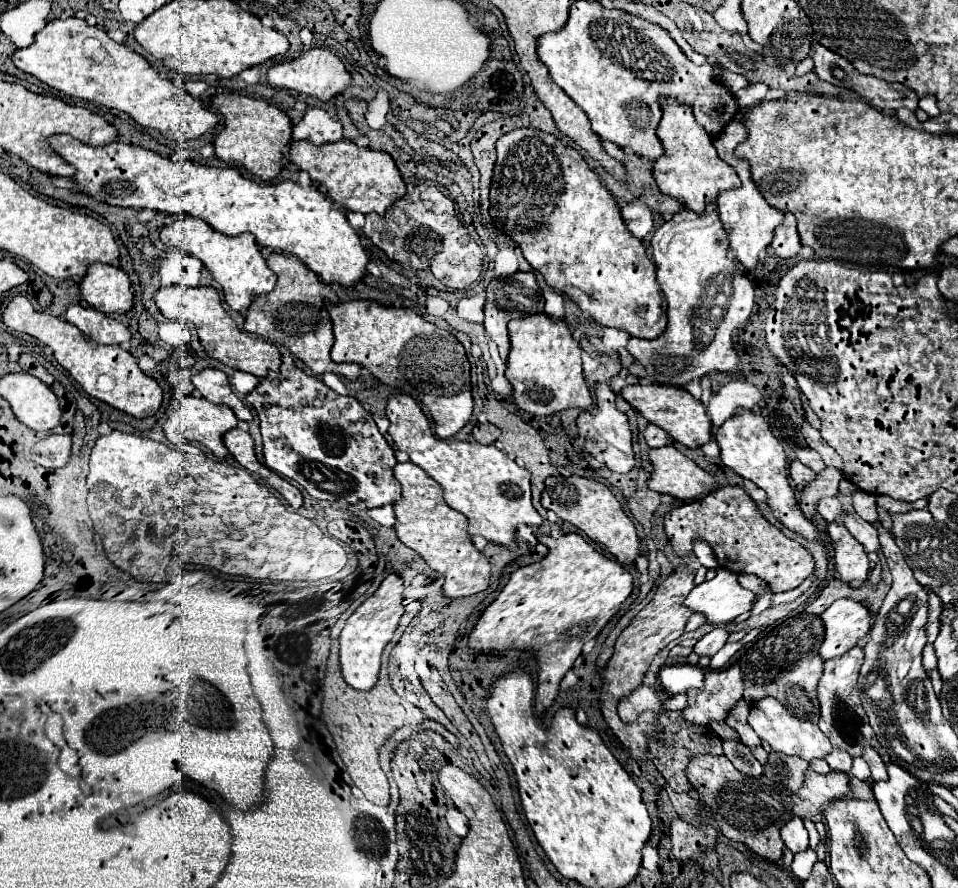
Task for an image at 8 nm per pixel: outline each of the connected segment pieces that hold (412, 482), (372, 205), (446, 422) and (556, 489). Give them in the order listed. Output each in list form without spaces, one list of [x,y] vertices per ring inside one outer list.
[[[412,461],[398,463],[394,477],[402,485],[402,499],[394,503],[394,531],[406,547],[414,549],[434,571],[444,575],[444,595],[466,597],[488,589],[490,563],[470,541],[466,531],[466,517],[444,503],[442,487]]]
[[[292,141],[288,159],[298,167],[310,173],[312,181],[324,185],[328,195],[338,207],[346,207],[348,211],[358,213],[386,213],[390,205],[394,205],[404,193],[406,183],[394,163],[394,159],[386,151],[374,151],[368,147],[358,147],[352,141],[334,141],[324,145],[314,145],[310,141]]]
[[[358,299],[336,305],[330,311],[334,325],[332,359],[336,363],[358,363],[372,371],[382,383],[414,397],[428,409],[438,437],[456,435],[472,415],[470,363],[462,343],[446,329],[424,321],[406,307],[386,307],[378,301]]]
[[[576,475],[548,477],[546,489],[542,493],[542,507],[554,511],[562,521],[568,521],[574,527],[578,527],[594,543],[598,543],[604,549],[604,553],[620,561],[624,567],[636,565],[636,559],[640,557],[640,539],[636,535],[636,527],[630,521],[630,517],[622,511],[618,499],[606,485]]]

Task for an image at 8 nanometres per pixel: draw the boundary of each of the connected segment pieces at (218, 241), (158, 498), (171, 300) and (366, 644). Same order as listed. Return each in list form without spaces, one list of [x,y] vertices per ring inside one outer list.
[[[184,217],[184,219],[174,221],[172,225],[166,225],[160,231],[160,239],[166,247],[178,247],[198,257],[204,263],[204,267],[212,273],[212,277],[222,285],[224,299],[234,311],[244,313],[256,295],[270,293],[276,285],[276,275],[270,269],[266,269],[266,261],[260,253],[260,247],[256,245],[254,235],[250,233],[230,237],[230,235],[222,235],[220,231],[212,229],[202,219]]]
[[[112,431],[108,435],[98,437],[98,441],[96,441],[94,449],[92,449],[92,455],[90,455],[88,509],[90,509],[90,517],[94,521],[96,533],[102,537],[102,545],[104,545],[106,557],[116,567],[120,567],[122,571],[130,573],[138,581],[168,583],[168,581],[172,581],[174,577],[180,575],[182,565],[208,567],[208,569],[216,569],[216,571],[226,573],[226,575],[242,575],[242,577],[252,577],[252,579],[270,579],[270,581],[276,581],[276,583],[280,583],[280,581],[318,581],[318,579],[326,579],[326,577],[338,573],[346,565],[346,551],[342,549],[338,539],[322,533],[318,529],[318,525],[312,523],[310,519],[306,519],[306,517],[302,517],[298,513],[290,513],[280,503],[280,499],[268,489],[268,485],[264,485],[262,481],[254,479],[254,475],[250,475],[246,469],[234,467],[234,465],[224,463],[220,459],[214,459],[202,447],[192,445],[192,443],[162,445],[158,441],[152,441],[152,439],[126,435],[126,433],[120,433],[120,431]]]
[[[184,285],[160,287],[154,295],[154,303],[166,319],[180,321],[180,323],[190,321],[196,327],[198,339],[200,339],[204,351],[208,353],[208,357],[218,359],[232,369],[248,371],[262,379],[262,377],[266,377],[266,373],[270,369],[276,371],[282,363],[280,351],[276,345],[272,345],[260,337],[252,337],[250,333],[244,333],[236,327],[236,323],[224,311],[218,291],[214,287],[184,287]]]
[[[388,575],[382,585],[376,589],[372,597],[368,597],[346,621],[342,635],[340,635],[340,665],[344,681],[358,689],[358,691],[370,691],[378,681],[380,671],[380,655],[384,647],[390,643],[398,621],[404,613],[402,599],[404,599],[404,585],[398,575]]]

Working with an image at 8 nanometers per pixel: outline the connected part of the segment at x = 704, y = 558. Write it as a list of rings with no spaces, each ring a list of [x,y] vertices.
[[[696,539],[692,545],[694,545],[694,553],[696,553],[698,561],[700,561],[704,567],[708,567],[708,569],[718,569],[718,567],[720,567],[720,563],[718,563],[712,547],[710,547],[704,539]]]

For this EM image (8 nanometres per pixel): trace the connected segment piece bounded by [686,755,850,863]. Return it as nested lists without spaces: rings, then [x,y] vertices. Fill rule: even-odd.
[[[724,755],[694,757],[694,761],[690,761],[690,765],[686,769],[686,775],[688,775],[692,789],[698,793],[696,799],[714,817],[714,821],[718,823],[718,829],[722,831],[724,837],[744,843],[756,855],[760,855],[768,861],[774,861],[774,863],[778,863],[782,859],[782,849],[778,849],[778,847],[782,847],[780,827],[786,825],[792,819],[792,815],[804,817],[810,821],[822,821],[824,809],[832,801],[838,801],[840,797],[848,795],[848,791],[850,791],[846,773],[832,771],[828,775],[820,775],[820,773],[808,769],[800,791],[792,793],[790,789],[770,781],[766,775],[750,777],[750,775],[740,773],[736,767],[732,767],[732,763]]]

